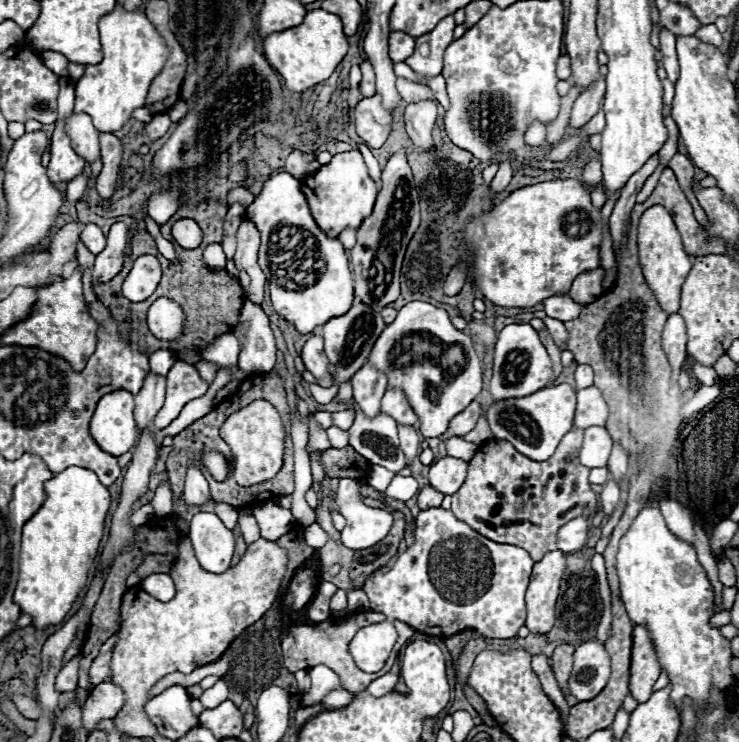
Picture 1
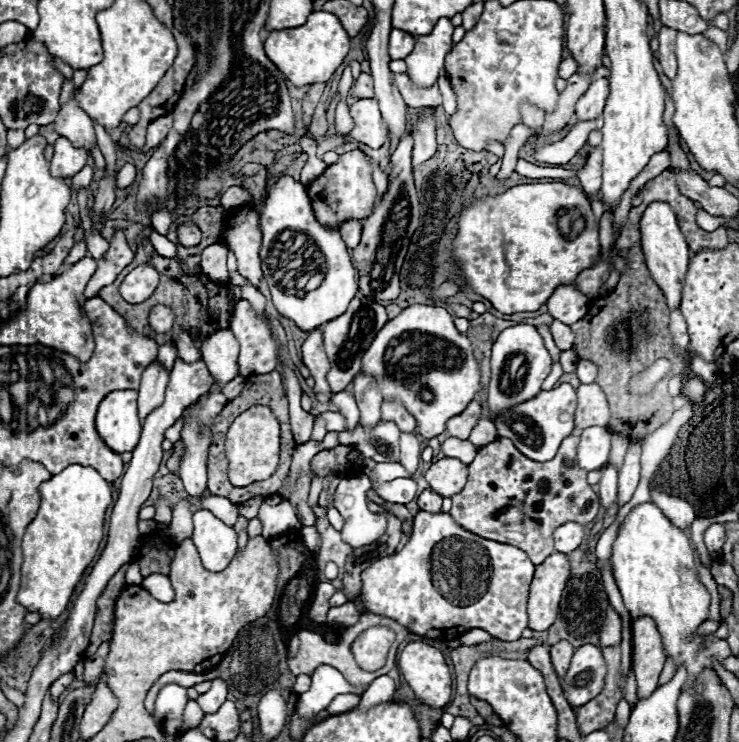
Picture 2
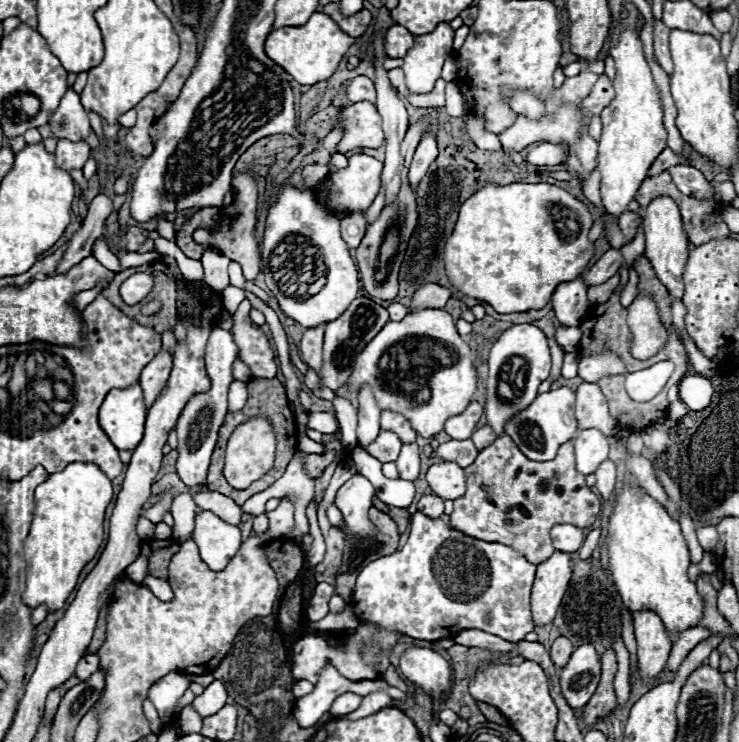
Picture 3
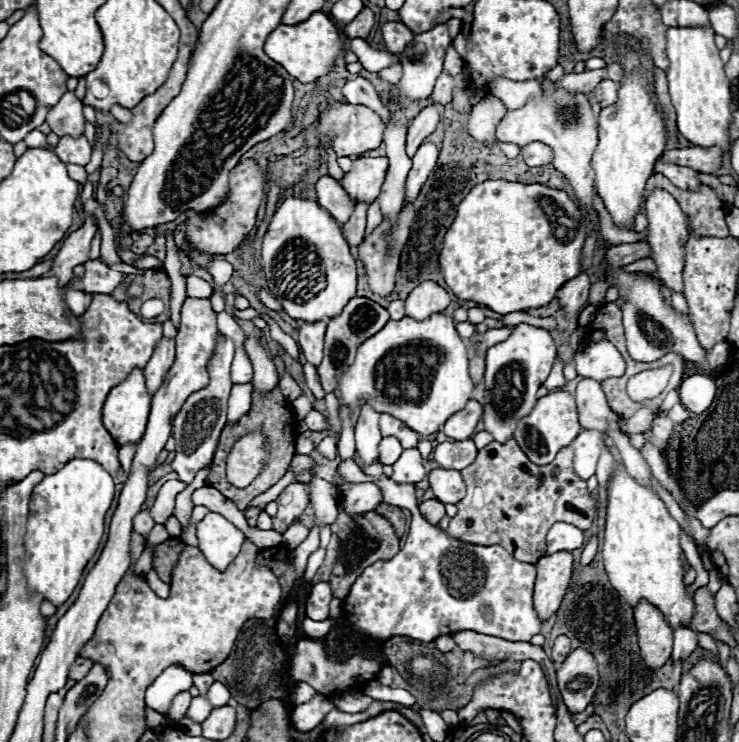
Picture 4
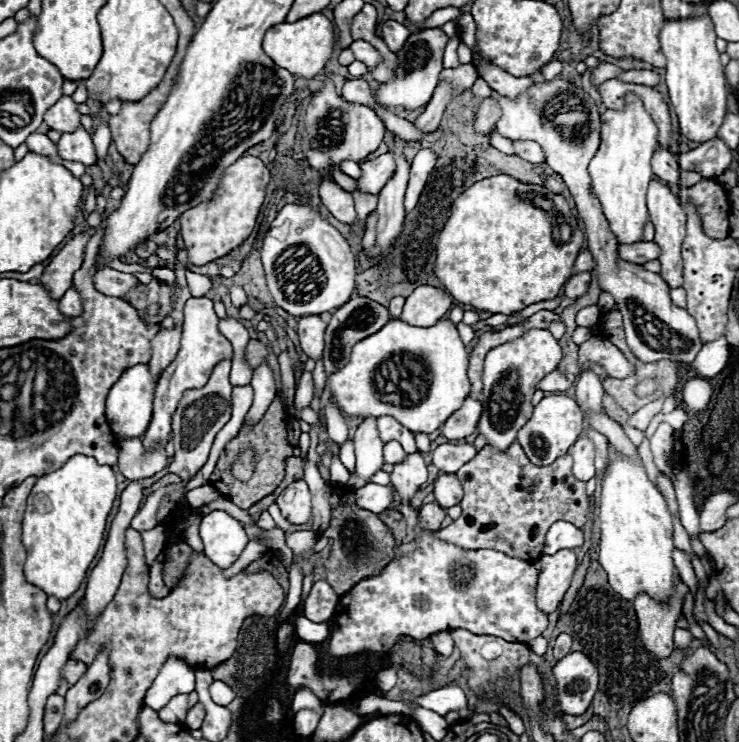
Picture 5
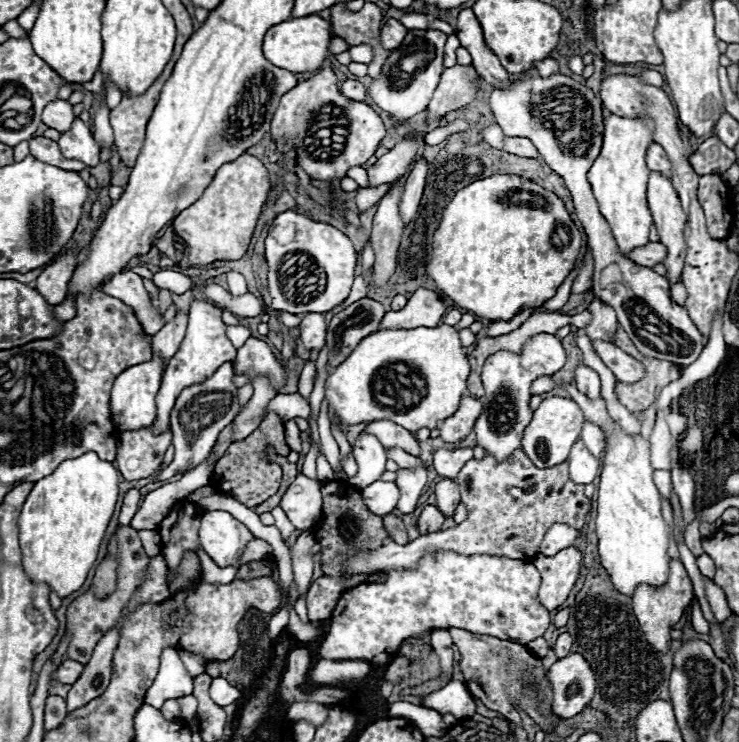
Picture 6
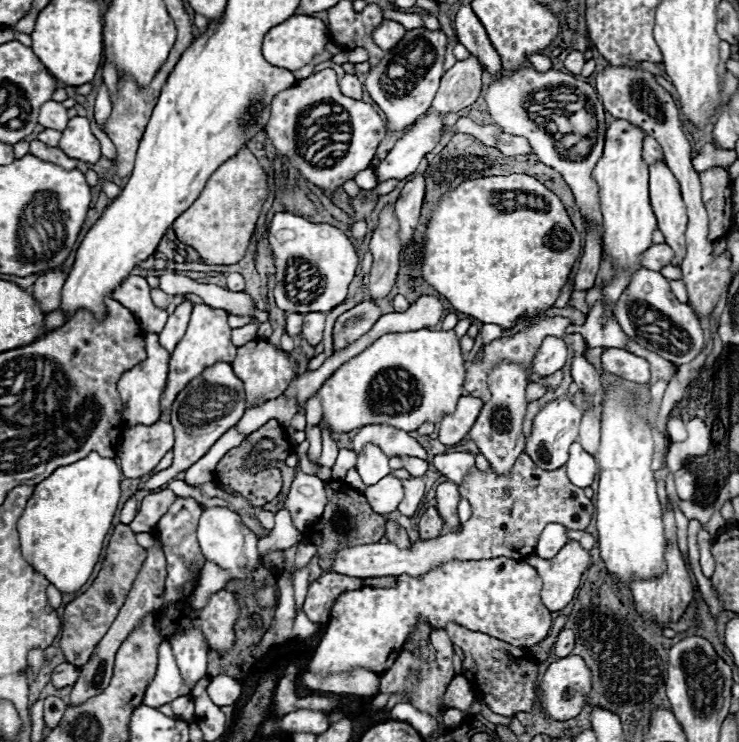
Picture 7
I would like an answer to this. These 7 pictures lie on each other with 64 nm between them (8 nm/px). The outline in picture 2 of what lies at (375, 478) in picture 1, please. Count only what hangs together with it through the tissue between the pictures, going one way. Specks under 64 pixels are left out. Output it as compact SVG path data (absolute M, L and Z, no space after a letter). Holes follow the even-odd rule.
M382 462L382 464L378 464L376 470L374 470L374 474L376 474L378 480L384 480L384 482L408 476L406 470L400 464L396 464L396 462Z

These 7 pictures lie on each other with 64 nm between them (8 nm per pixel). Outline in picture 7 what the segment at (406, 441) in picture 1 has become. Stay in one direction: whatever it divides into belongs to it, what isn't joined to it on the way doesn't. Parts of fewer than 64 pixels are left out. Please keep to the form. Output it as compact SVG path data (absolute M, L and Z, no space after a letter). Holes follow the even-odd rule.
M410 478L410 480L402 480L402 482L404 482L404 492L406 492L406 496L404 496L404 500L400 502L398 510L400 510L404 516L412 518L412 516L416 514L418 506L420 506L424 494L426 494L426 492L424 492L424 480L422 480L422 478Z

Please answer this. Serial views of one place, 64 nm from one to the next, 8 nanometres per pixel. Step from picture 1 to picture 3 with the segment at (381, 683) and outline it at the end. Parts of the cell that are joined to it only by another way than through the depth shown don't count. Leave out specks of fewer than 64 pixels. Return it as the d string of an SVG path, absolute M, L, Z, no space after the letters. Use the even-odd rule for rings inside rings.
M382 692L368 694L368 696L362 698L362 706L358 710L354 710L352 714L346 714L346 716L332 716L331 719L346 718L346 720L360 720L360 718L366 718L370 714L380 712L382 708L388 708L390 704L392 704L392 700L386 694L382 694Z

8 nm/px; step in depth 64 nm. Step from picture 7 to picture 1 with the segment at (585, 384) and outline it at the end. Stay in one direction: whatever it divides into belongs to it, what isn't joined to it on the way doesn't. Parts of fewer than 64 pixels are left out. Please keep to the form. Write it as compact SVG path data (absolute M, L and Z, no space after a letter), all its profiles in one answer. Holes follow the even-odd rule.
M596 386L578 390L578 408L574 416L576 428L590 428L590 426L604 426L608 418L608 406L602 398L602 392Z

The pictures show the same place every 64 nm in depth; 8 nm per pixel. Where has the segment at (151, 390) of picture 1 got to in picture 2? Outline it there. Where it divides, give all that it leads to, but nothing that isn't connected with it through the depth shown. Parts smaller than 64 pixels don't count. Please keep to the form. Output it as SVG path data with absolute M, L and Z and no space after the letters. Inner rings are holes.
M154 362L142 372L142 382L138 390L138 416L144 420L158 404L162 404L162 396L168 384L168 370L160 364Z

